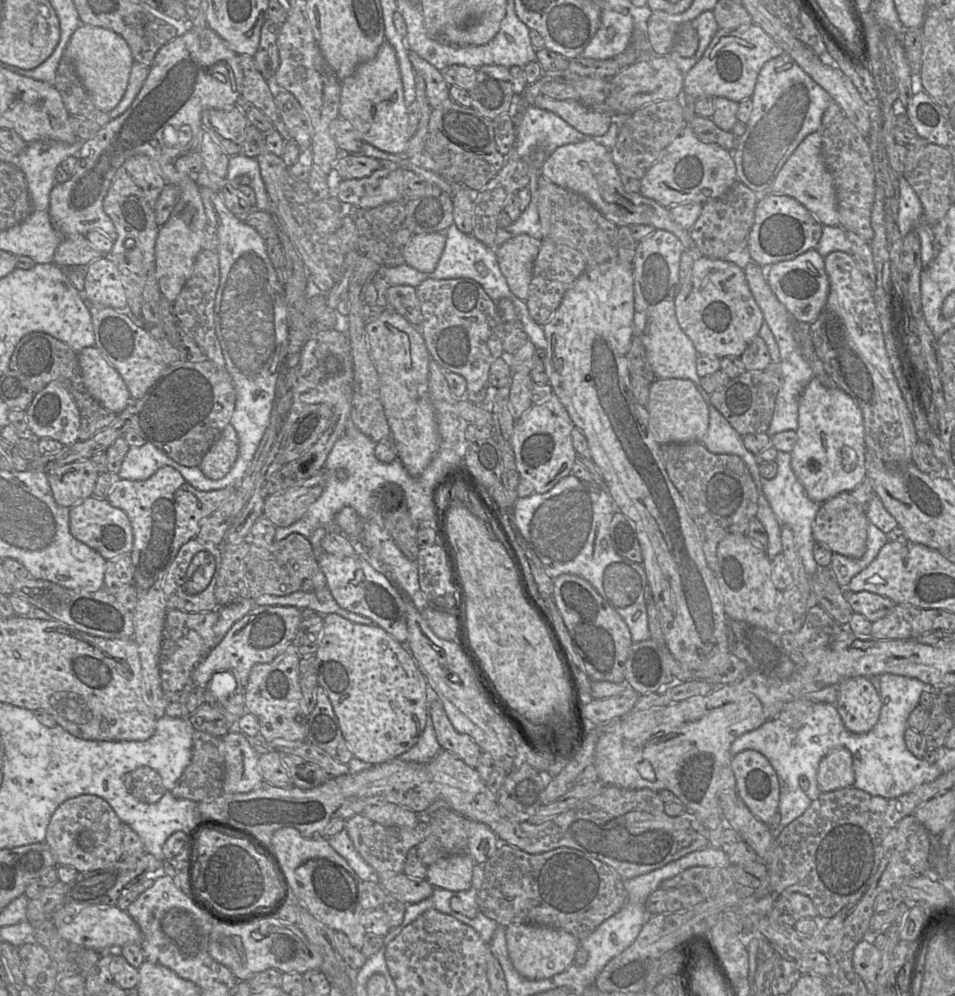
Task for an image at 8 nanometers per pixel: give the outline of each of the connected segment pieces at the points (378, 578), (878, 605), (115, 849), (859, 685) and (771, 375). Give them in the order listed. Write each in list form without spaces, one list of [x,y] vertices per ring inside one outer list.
[[[323,552],[318,557],[318,564],[325,576],[326,586],[340,607],[350,612],[370,618],[376,625],[383,628],[399,643],[402,644],[407,642],[408,630],[406,618],[406,595],[404,595],[387,576],[380,571],[377,571],[362,554],[338,557],[334,554]]]
[[[845,589],[844,596],[852,611],[863,615],[870,622],[883,618],[896,605],[887,597],[867,591],[852,592],[849,589]]]
[[[84,794],[70,798],[57,807],[47,826],[44,842],[58,865],[88,872],[111,865],[123,857],[121,827],[121,820],[104,799]]]
[[[859,676],[838,685],[835,706],[846,729],[859,735],[871,731],[877,724],[882,700],[873,680]]]
[[[745,371],[718,391],[710,394],[710,404],[713,405],[741,435],[766,432],[771,423],[775,402],[782,386],[781,373],[762,371]]]

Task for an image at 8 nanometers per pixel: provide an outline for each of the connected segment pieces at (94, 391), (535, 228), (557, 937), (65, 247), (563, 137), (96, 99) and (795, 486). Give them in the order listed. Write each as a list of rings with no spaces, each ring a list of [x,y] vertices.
[[[90,346],[78,352],[78,362],[88,393],[105,409],[119,414],[131,401],[125,381],[101,351]]]
[[[530,168],[529,175],[531,177],[531,181],[527,188],[530,189],[532,194],[531,202],[527,209],[525,209],[521,213],[517,221],[513,222],[506,228],[497,227],[495,236],[495,245],[497,247],[503,245],[511,238],[520,234],[527,234],[533,238],[543,241],[541,223],[537,207],[538,204],[537,179],[541,175],[541,172],[537,170],[532,170]]]
[[[510,924],[505,927],[510,959],[515,969],[525,978],[540,980],[566,970],[574,963],[579,940],[561,929],[536,924]]]
[[[84,235],[66,237],[54,255],[54,263],[60,267],[88,266],[106,255],[94,250]]]
[[[529,106],[523,113],[522,120],[516,130],[516,151],[522,159],[529,159],[537,148],[543,148],[545,156],[551,155],[558,147],[582,142],[588,139],[595,139],[600,143],[600,137],[585,135],[569,125],[561,117],[553,112],[540,109],[536,106]]]
[[[83,23],[71,35],[66,48],[65,56],[72,61],[94,105],[99,110],[109,113],[119,104],[127,88],[134,62],[128,43],[122,36],[110,29]]]
[[[778,451],[775,462],[778,466],[777,474],[772,479],[762,478],[763,491],[779,523],[788,526],[792,530],[796,551],[803,563],[805,571],[812,576],[818,569],[818,564],[813,555],[816,545],[813,537],[813,524],[821,504],[815,502],[808,496],[802,483],[795,475],[791,466],[790,453]]]

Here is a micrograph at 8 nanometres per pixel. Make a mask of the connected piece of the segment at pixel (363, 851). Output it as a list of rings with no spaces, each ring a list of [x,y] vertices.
[[[361,813],[346,820],[346,830],[356,850],[373,867],[376,874],[402,873],[409,850],[416,848],[430,834],[431,826],[427,820],[421,820],[415,827],[384,825],[368,819]]]

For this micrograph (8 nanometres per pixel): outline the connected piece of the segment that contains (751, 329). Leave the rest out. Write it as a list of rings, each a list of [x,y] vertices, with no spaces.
[[[704,256],[696,257],[689,280],[677,292],[675,314],[698,355],[718,359],[740,357],[764,323],[744,270],[732,261]]]

